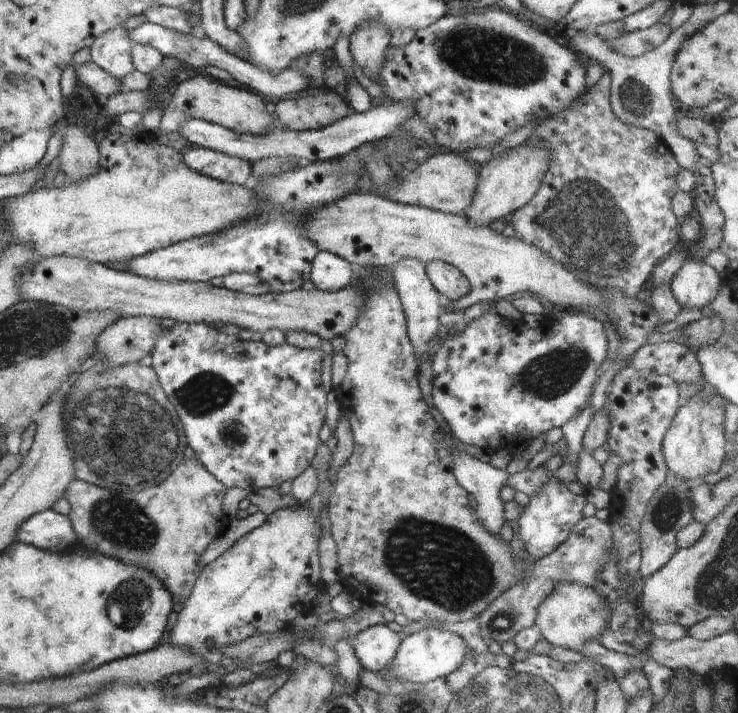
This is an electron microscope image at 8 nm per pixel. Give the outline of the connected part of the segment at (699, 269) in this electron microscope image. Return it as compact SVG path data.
M686 258L670 286L679 305L709 312L708 305L722 288L718 273L705 261Z

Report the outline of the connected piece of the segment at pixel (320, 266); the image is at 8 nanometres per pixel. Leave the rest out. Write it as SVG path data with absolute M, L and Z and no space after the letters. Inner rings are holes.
M318 251L313 258L310 280L316 289L336 292L348 288L355 278L355 267L340 258L340 255Z

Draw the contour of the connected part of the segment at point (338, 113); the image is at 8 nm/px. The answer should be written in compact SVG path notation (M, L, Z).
M334 91L300 96L296 100L284 98L276 101L276 105L279 124L293 131L324 128L351 111L347 99Z

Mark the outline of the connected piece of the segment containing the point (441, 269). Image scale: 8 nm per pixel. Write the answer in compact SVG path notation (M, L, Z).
M428 262L425 271L434 288L450 302L456 302L470 292L470 282L465 274L447 262Z

